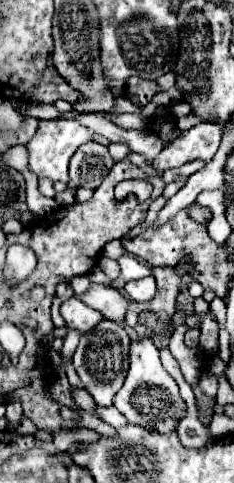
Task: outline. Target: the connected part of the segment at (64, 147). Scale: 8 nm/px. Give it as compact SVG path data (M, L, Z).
M76 118L40 120L40 126L38 126L34 138L30 140L30 144L26 144L26 150L28 150L28 168L38 178L50 178L54 182L56 180L68 182L68 160L78 150L78 146L82 146L88 140L94 140L94 136L98 136L98 134L94 130L82 126Z

